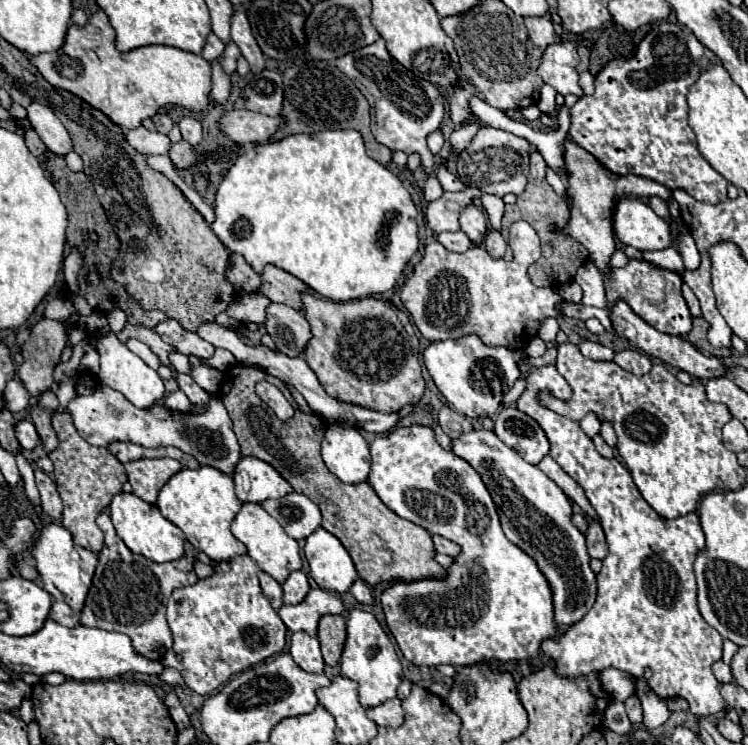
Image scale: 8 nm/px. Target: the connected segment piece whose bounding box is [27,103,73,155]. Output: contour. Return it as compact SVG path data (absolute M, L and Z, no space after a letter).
M31 103L27 107L27 119L31 121L31 127L37 131L37 135L49 147L51 153L65 155L73 149L67 129L63 127L59 117L47 105Z

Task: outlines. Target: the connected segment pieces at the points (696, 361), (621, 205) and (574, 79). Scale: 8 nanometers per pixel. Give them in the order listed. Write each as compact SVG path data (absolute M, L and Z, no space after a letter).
M617 299L611 307L611 313L609 313L609 319L611 319L611 325L615 329L615 333L621 337L621 339L627 339L633 347L637 347L639 351L659 359L661 363L665 365L671 365L671 367L677 367L681 371L687 371L691 377L699 377L699 379L711 379L711 377L725 377L727 371L725 371L725 365L721 359L717 357L705 357L699 349L695 349L689 341L685 341L683 337L675 337L675 335L667 335L667 333L661 333L657 331L653 325L649 325L647 321L643 321L639 315L633 313L633 309L623 301L623 299Z
M621 197L613 207L613 231L621 243L639 251L665 249L673 243L671 227L637 197Z
M559 41L549 45L541 57L541 65L537 69L539 77L551 85L561 95L583 95L583 89L579 87L579 75L577 75L577 63L579 55L571 41Z

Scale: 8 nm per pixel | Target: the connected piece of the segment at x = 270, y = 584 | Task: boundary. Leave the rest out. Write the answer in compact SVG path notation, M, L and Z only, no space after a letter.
M263 571L259 573L259 581L261 581L261 589L263 589L263 593L269 597L273 609L281 609L281 605L283 605L281 585L279 585L273 577L269 577L267 573L263 573Z

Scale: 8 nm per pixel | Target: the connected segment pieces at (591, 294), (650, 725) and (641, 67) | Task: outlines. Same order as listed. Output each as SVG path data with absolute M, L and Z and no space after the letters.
M587 261L585 265L581 265L579 269L589 269L589 275L577 275L577 283L579 283L581 289L583 289L583 299L581 299L581 303L607 309L603 275L597 271L597 267L595 267L591 261Z
M637 679L635 681L635 695L641 699L641 707L643 707L643 725L647 729L655 729L661 727L667 717L667 705L655 695L655 691L649 687L649 683L645 679Z
M669 21L653 23L651 31L639 43L637 53L627 61L609 61L595 77L595 93L579 97L579 101L571 107L569 139L589 151L599 163L603 163L603 167L615 175L635 173L659 181L669 189L683 189L703 203L725 201L729 183L699 155L695 133L687 125L689 87L711 65L705 51L707 49L681 25Z

